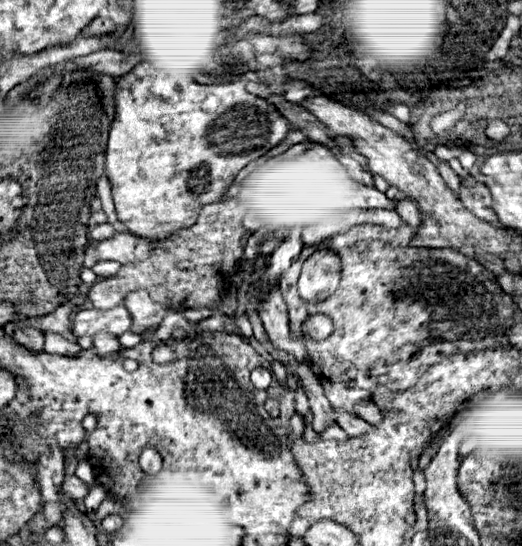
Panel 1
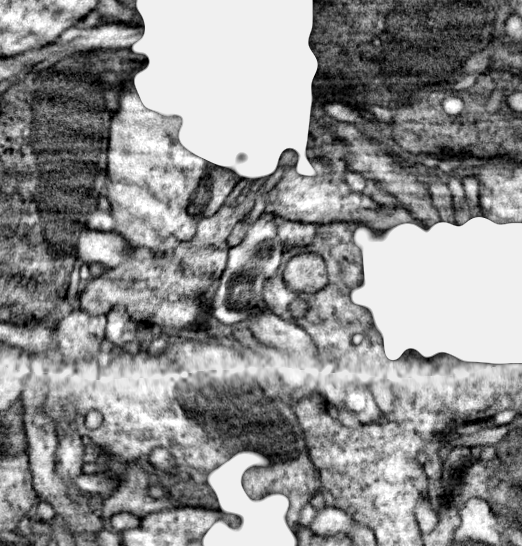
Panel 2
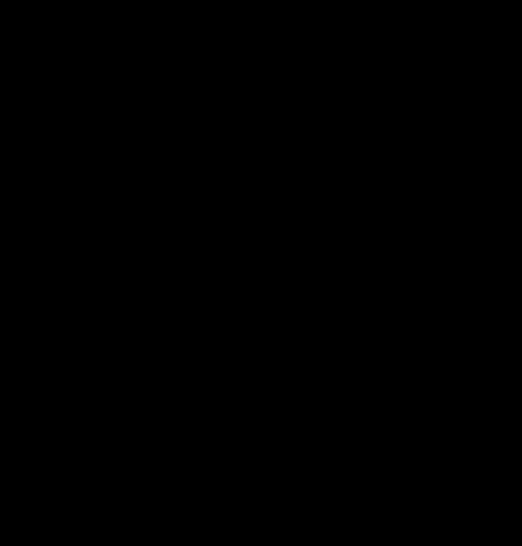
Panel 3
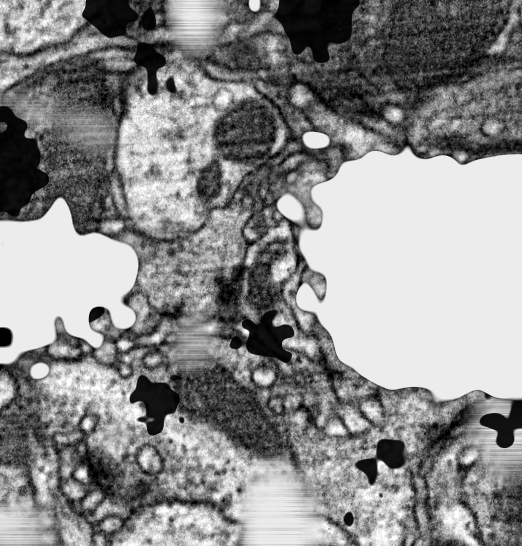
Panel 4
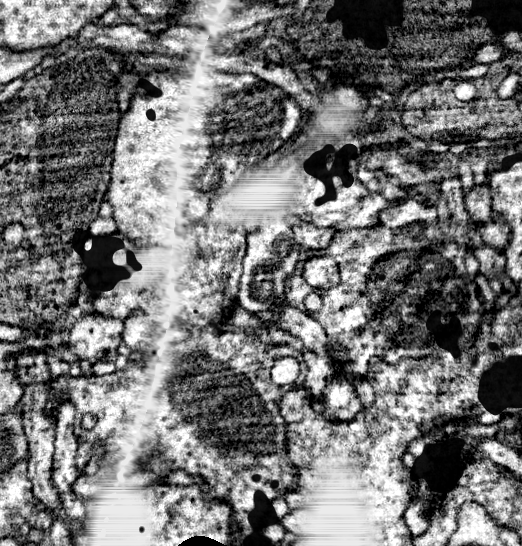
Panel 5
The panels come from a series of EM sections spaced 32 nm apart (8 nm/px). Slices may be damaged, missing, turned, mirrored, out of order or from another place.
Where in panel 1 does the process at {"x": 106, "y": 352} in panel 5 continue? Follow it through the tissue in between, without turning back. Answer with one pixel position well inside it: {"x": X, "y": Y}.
{"x": 118, "y": 320}

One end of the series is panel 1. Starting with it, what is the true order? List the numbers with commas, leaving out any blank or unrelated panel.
1, 4, 2, 5

